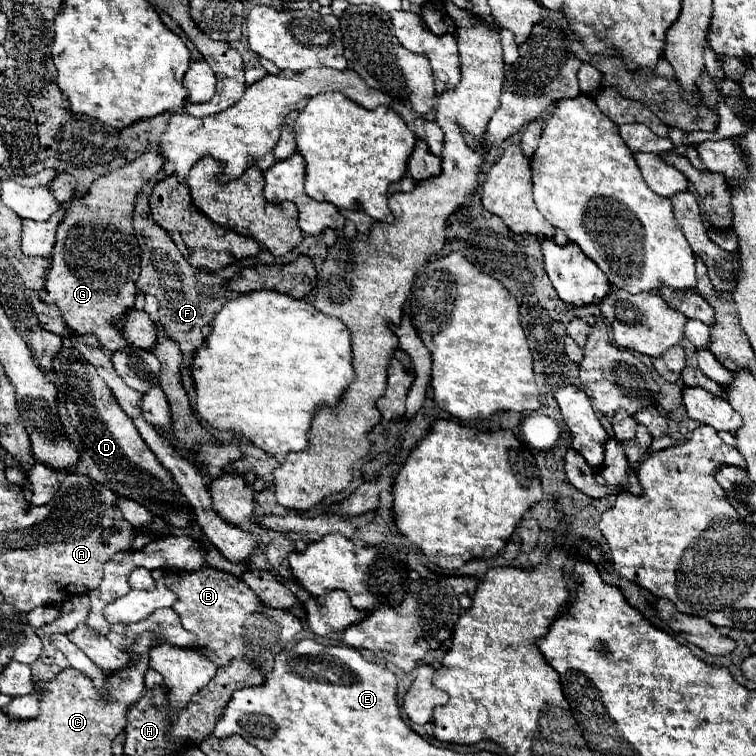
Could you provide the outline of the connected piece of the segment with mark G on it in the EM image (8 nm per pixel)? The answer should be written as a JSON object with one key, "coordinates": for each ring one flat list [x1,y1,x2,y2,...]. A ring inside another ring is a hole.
{"coordinates":[[150,145,136,161,94,181,88,193,76,199,66,211,56,231,54,261,46,289,52,301,62,309,70,329,76,333,94,333,108,351,126,347,126,341,112,321,134,307,136,279,140,275,140,249,136,237,132,237,134,201,144,183,152,181,162,167,164,163,162,155,158,155,158,145]]}

